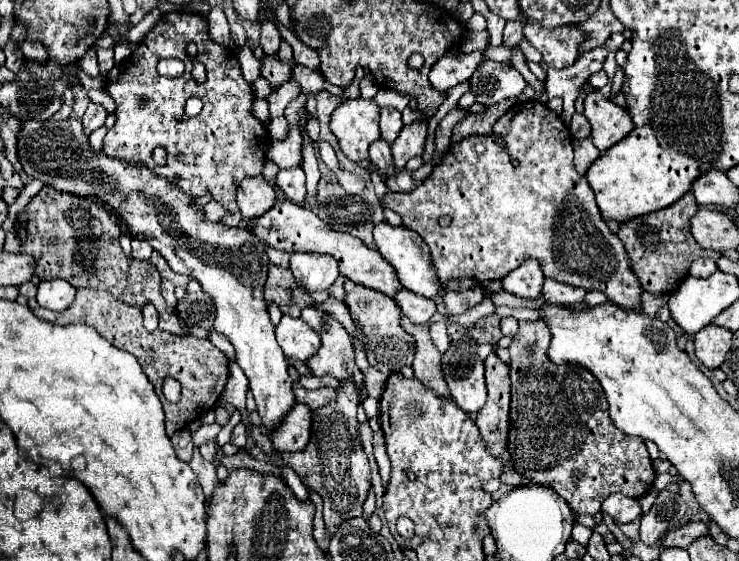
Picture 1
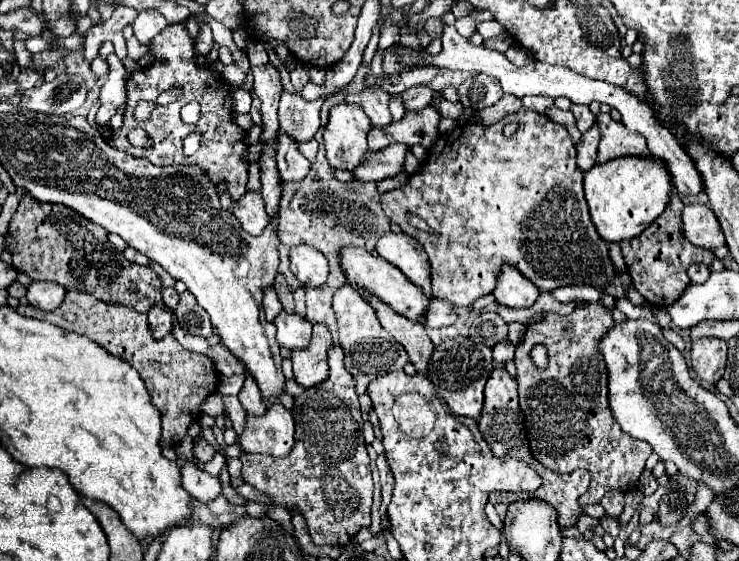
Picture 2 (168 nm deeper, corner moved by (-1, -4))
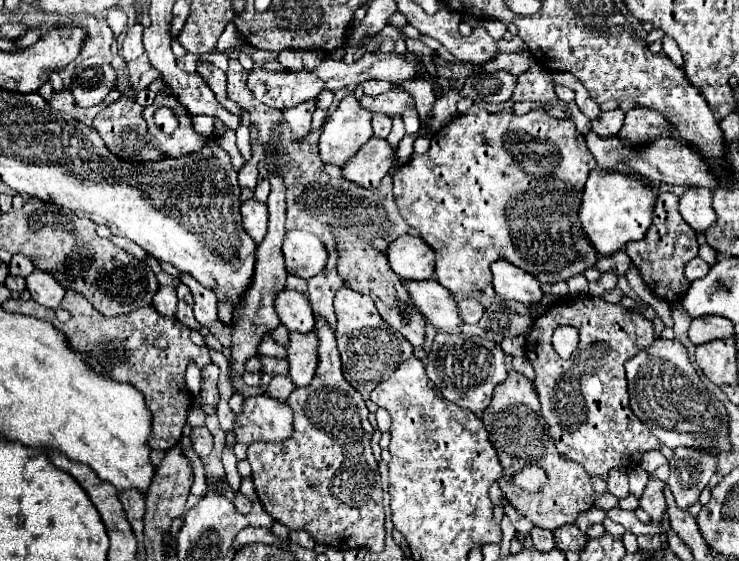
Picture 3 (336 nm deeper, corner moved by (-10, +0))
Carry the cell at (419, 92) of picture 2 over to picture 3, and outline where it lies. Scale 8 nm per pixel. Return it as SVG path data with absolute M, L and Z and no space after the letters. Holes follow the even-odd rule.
M396 86L394 90L380 94L380 96L362 96L360 104L362 104L362 108L366 108L370 112L384 112L394 118L394 116L400 116L414 102L408 92L404 92L400 86Z

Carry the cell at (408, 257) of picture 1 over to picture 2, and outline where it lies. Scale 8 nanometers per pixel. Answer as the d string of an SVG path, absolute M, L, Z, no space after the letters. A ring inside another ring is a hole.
M387 232L377 242L377 254L391 262L393 266L401 268L401 272L417 284L427 298L431 298L431 270L429 260L423 246L417 244L411 236L399 232Z

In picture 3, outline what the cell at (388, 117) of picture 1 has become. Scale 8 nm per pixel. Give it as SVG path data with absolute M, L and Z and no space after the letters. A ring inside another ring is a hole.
M368 80L362 84L364 88L364 94L370 94L370 96L378 96L382 92L388 92L392 90L392 84L390 82L382 82L382 80Z

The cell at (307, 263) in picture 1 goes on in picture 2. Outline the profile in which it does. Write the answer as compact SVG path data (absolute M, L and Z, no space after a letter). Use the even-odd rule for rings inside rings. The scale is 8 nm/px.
M307 244L293 246L289 260L291 260L291 270L293 270L295 278L303 286L319 288L327 282L327 276L329 276L327 258L317 248L307 246Z

